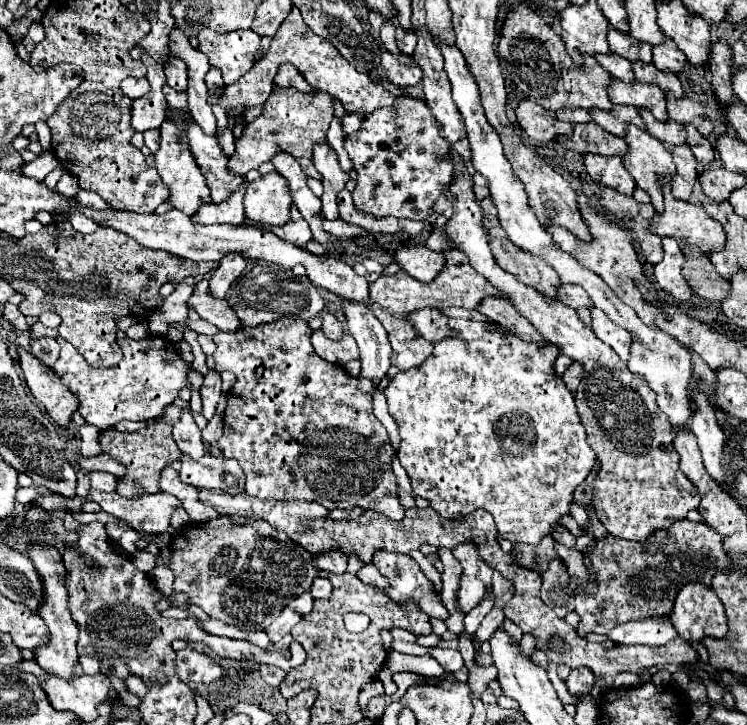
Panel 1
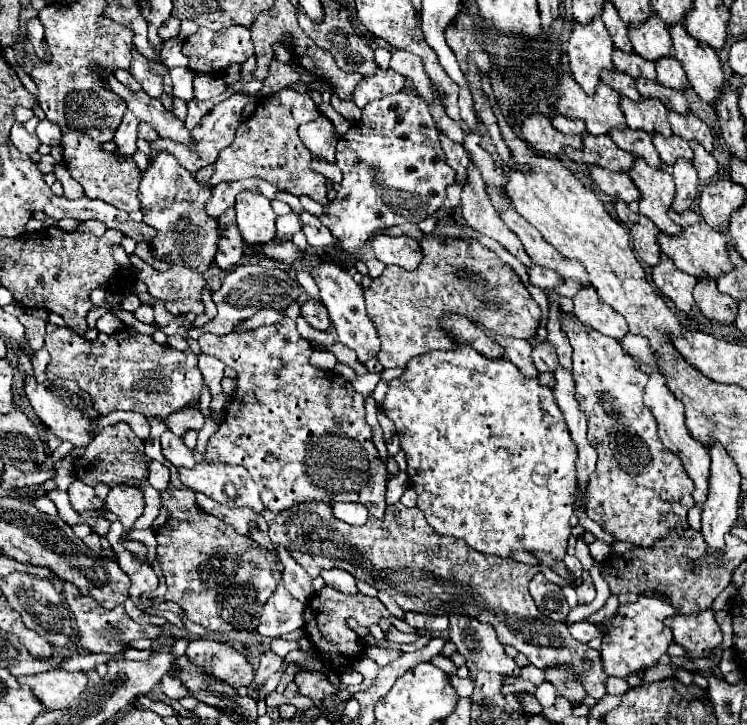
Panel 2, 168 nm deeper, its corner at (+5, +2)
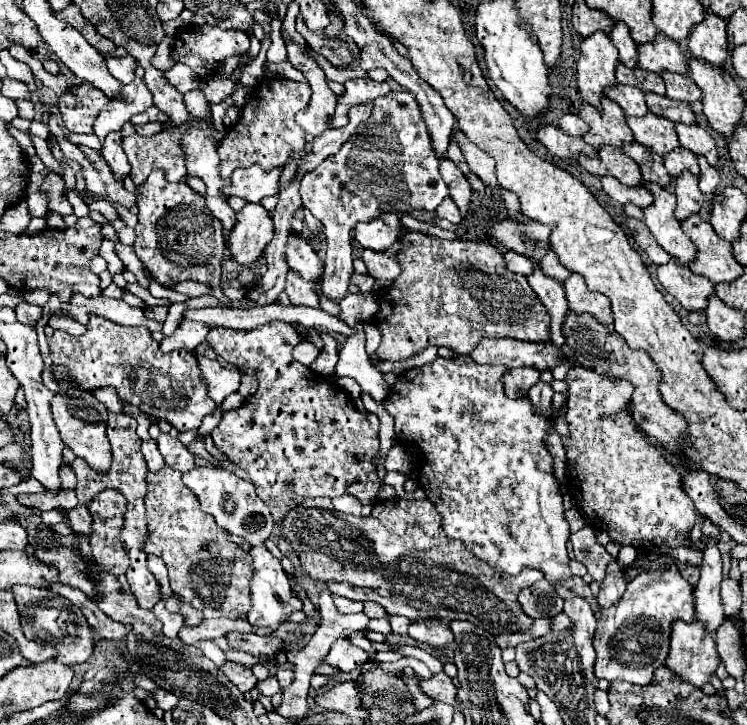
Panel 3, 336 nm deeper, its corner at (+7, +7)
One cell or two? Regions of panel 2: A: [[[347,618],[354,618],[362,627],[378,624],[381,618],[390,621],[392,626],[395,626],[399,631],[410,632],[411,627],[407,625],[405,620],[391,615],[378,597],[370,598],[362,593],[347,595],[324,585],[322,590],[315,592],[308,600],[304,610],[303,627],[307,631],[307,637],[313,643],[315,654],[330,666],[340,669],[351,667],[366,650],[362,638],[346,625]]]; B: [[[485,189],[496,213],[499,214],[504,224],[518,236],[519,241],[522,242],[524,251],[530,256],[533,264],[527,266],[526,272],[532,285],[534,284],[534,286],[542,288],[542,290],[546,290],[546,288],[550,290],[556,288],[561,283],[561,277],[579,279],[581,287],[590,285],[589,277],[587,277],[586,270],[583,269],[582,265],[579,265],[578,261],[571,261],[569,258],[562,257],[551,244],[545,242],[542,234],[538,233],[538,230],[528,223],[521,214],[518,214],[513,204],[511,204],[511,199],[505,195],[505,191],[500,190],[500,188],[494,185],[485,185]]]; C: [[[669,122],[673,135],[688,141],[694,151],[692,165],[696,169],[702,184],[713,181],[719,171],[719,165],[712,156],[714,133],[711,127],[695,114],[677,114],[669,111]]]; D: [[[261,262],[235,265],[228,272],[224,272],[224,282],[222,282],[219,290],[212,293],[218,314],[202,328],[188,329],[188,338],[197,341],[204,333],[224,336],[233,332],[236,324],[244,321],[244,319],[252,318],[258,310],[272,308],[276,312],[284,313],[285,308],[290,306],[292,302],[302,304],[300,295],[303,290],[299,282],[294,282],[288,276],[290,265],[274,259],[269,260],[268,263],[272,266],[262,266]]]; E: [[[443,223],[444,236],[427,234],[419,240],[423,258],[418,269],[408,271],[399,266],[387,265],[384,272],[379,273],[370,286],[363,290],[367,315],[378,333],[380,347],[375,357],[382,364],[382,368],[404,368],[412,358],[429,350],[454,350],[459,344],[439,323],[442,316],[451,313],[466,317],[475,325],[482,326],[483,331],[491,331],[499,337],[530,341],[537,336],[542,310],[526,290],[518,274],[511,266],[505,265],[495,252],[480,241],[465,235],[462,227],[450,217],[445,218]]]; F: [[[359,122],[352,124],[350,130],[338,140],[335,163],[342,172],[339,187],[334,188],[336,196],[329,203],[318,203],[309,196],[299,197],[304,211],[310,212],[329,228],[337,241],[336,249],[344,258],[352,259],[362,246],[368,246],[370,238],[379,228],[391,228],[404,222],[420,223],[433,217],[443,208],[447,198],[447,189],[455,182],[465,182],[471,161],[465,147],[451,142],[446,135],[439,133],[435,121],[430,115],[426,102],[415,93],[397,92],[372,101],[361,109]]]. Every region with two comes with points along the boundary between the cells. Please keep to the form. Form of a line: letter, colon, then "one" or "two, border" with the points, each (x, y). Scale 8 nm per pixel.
A: one
B: two, border (533, 263), (549, 266), (561, 276)
C: two, border (689, 142), (691, 140), (697, 141), (710, 153)
D: one
E: one
F: two, border (439, 133), (438, 137), (442, 156), (445, 163), (453, 171), (455, 181)

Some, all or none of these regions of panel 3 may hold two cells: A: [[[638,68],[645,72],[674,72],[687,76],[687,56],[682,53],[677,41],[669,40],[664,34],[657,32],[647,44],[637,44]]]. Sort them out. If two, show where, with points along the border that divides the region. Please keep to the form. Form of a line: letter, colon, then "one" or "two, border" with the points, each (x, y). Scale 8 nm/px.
A: one

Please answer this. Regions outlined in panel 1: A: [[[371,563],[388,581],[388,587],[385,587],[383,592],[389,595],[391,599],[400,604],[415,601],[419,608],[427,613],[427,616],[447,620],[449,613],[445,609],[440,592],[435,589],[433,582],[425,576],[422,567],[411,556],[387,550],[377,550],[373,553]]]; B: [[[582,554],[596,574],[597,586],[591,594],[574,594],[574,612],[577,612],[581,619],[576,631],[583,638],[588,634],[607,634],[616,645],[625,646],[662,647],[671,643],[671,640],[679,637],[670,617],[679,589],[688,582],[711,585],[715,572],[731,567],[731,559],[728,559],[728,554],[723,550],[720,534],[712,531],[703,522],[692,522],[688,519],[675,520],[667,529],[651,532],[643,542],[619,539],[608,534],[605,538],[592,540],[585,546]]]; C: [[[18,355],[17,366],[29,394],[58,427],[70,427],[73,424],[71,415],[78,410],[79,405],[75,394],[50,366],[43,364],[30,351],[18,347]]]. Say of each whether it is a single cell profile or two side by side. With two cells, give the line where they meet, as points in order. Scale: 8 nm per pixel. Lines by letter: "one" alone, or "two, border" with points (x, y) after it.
A: one
B: two, border (669, 615), (657, 614), (636, 620), (627, 620), (615, 625), (606, 633)
C: one

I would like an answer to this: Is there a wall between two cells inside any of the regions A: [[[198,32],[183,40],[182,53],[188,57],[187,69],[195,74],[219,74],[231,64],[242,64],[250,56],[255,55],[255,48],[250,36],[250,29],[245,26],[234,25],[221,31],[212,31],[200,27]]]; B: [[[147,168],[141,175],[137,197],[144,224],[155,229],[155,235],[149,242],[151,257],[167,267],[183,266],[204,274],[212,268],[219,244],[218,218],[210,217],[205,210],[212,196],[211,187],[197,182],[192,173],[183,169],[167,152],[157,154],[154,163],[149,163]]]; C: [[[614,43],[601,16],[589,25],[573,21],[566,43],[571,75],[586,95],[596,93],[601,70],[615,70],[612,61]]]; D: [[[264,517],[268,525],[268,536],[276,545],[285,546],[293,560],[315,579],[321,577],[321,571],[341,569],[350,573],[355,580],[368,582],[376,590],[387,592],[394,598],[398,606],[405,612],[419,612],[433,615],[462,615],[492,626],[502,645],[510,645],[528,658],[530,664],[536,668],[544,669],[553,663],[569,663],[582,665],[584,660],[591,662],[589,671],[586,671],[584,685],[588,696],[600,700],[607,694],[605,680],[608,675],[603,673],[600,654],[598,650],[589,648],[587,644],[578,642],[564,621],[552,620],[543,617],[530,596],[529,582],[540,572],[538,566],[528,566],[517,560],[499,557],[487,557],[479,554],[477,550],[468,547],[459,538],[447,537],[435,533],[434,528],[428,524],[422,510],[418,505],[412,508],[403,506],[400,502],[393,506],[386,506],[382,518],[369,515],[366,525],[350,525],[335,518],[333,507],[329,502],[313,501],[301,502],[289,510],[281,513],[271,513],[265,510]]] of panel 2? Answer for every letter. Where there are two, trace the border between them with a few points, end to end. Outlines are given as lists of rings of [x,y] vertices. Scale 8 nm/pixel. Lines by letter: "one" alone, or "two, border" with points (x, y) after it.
A: one
B: one
C: one
D: one

